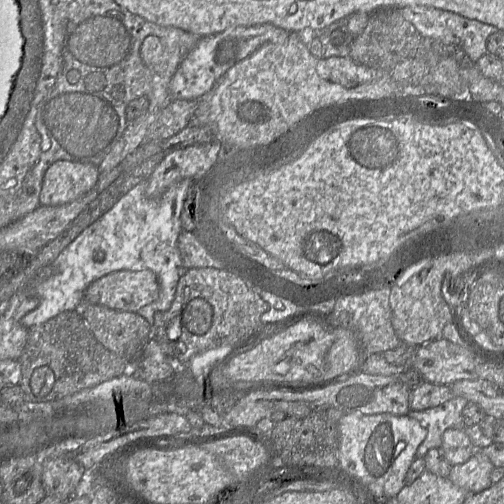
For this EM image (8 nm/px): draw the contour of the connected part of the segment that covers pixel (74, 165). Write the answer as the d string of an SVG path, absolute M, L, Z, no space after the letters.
M68 160L54 162L45 172L39 196L40 205L70 203L94 188L98 166Z

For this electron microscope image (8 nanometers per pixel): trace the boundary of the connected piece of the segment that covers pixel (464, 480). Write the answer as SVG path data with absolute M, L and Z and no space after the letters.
M475 450L466 462L452 466L448 478L468 494L474 494L492 485L490 476L493 468L491 461Z

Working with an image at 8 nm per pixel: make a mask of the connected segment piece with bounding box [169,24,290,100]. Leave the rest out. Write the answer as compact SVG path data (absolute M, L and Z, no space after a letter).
M272 24L231 27L221 33L201 37L183 59L169 84L171 100L199 100L210 92L224 74L265 43L284 42L290 31Z

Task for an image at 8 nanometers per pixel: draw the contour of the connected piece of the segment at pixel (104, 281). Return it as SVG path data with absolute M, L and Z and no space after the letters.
M120 270L92 282L85 290L84 300L115 310L137 312L156 301L159 293L159 279L152 270Z

